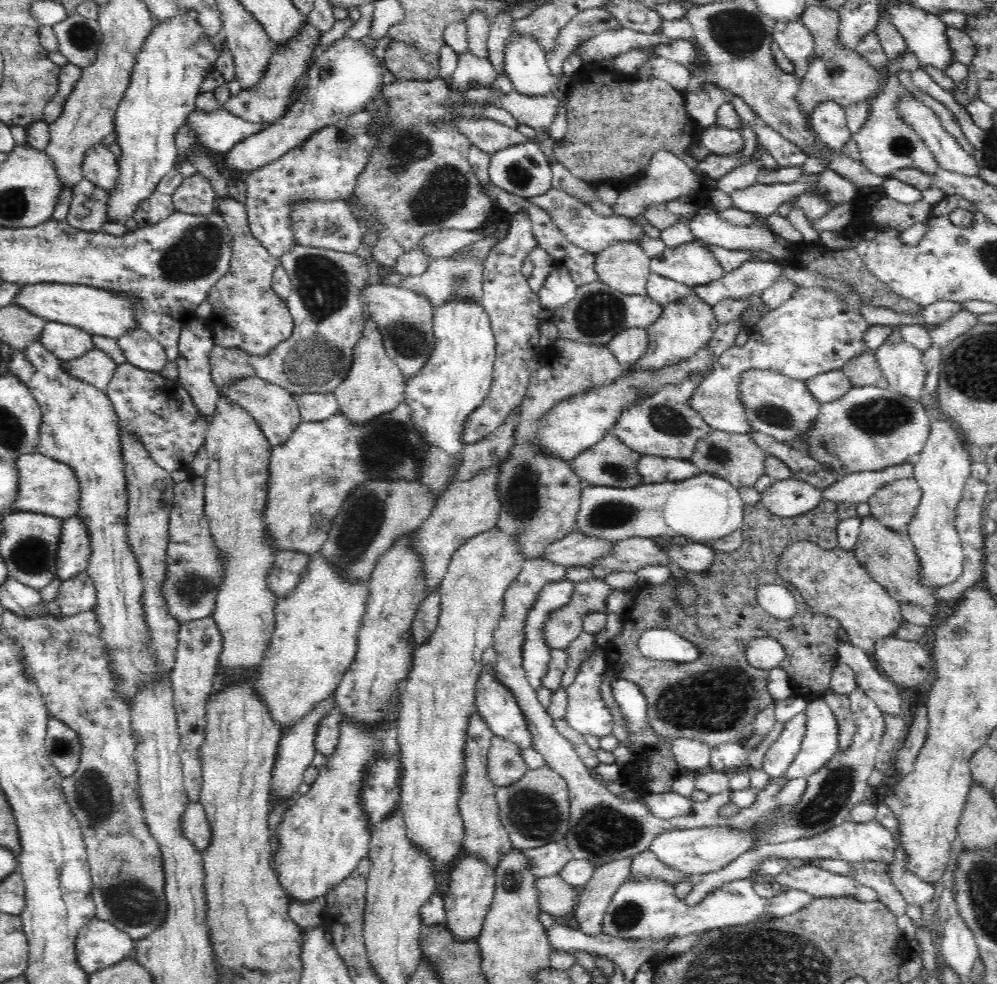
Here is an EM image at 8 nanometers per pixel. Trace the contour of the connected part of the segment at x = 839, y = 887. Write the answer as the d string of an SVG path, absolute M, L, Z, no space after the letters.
M808 864L776 876L774 881L778 882L780 887L802 890L818 898L847 896L858 902L877 900L877 893L872 888L859 884L857 880Z

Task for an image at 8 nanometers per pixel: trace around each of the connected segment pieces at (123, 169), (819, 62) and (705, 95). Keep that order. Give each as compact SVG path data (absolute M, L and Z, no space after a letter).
M193 10L176 11L163 21L154 22L152 30L145 36L141 47L136 51L136 62L132 67L129 85L124 96L117 104L113 118L113 131L116 132L116 144L120 148L117 157L117 183L112 190L107 191L105 220L126 224L134 219L134 214L144 200L152 196L160 178L167 176L174 169L177 151L174 143L178 128L185 124L188 113L195 109L195 100L200 92L200 86L205 76L218 61L218 50L214 44L215 38L204 33L204 25L198 19L198 13Z
M812 7L804 9L800 19L814 35L814 50L817 58L809 65L807 73L800 79L795 99L803 114L810 116L824 102L833 102L842 108L852 103L862 102L877 91L877 72L870 63L854 50L837 48L837 28L839 10L832 7Z
M706 84L698 94L685 94L685 107L689 117L696 124L703 127L712 127L715 122L717 108L722 104L729 102L732 94L725 94L717 86Z

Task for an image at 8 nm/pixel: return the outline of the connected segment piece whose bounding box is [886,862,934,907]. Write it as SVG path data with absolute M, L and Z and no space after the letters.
M894 862L886 865L886 873L907 903L925 906L933 900L934 888L920 881L914 874L910 874L903 868L902 864Z

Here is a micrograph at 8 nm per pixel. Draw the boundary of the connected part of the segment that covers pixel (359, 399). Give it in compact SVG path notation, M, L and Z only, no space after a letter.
M366 314L366 320L362 338L354 348L354 360L350 373L346 380L341 381L340 386L334 390L339 413L355 428L364 428L374 418L394 412L404 401L405 396L405 380L400 367L387 356L380 333L368 314Z

